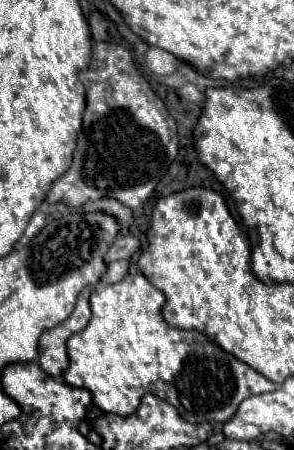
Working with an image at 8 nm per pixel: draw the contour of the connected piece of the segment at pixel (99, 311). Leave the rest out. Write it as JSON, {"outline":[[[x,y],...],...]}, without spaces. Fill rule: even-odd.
{"outline":[[[129,274],[115,284],[101,284],[91,292],[91,312],[93,318],[83,332],[73,334],[67,340],[69,368],[63,380],[71,386],[87,388],[93,396],[93,404],[103,412],[113,412],[119,416],[129,416],[137,410],[139,400],[145,392],[169,402],[179,410],[187,422],[227,422],[235,408],[247,398],[263,392],[273,392],[275,382],[267,380],[251,366],[239,362],[235,356],[221,350],[207,336],[195,330],[175,330],[167,326],[161,316],[161,306],[165,296],[157,290],[143,274]]]}

